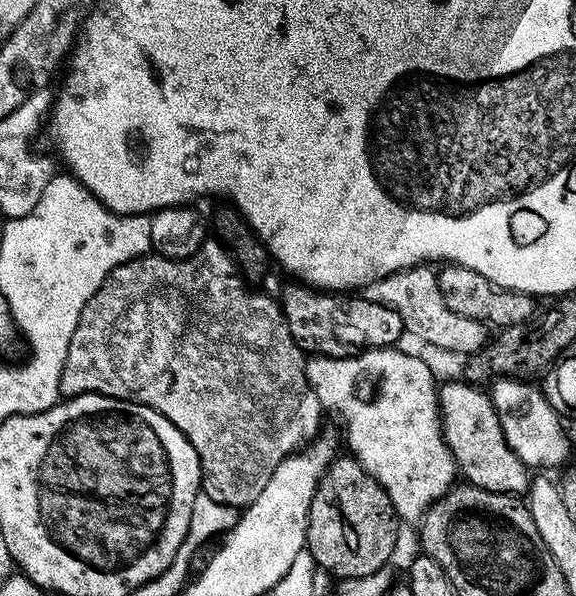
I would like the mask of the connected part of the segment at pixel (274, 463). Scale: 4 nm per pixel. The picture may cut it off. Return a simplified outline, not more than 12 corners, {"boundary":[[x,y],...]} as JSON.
{"boundary":[[217,239],[118,265],[63,398],[164,415],[241,510],[324,410]]}

